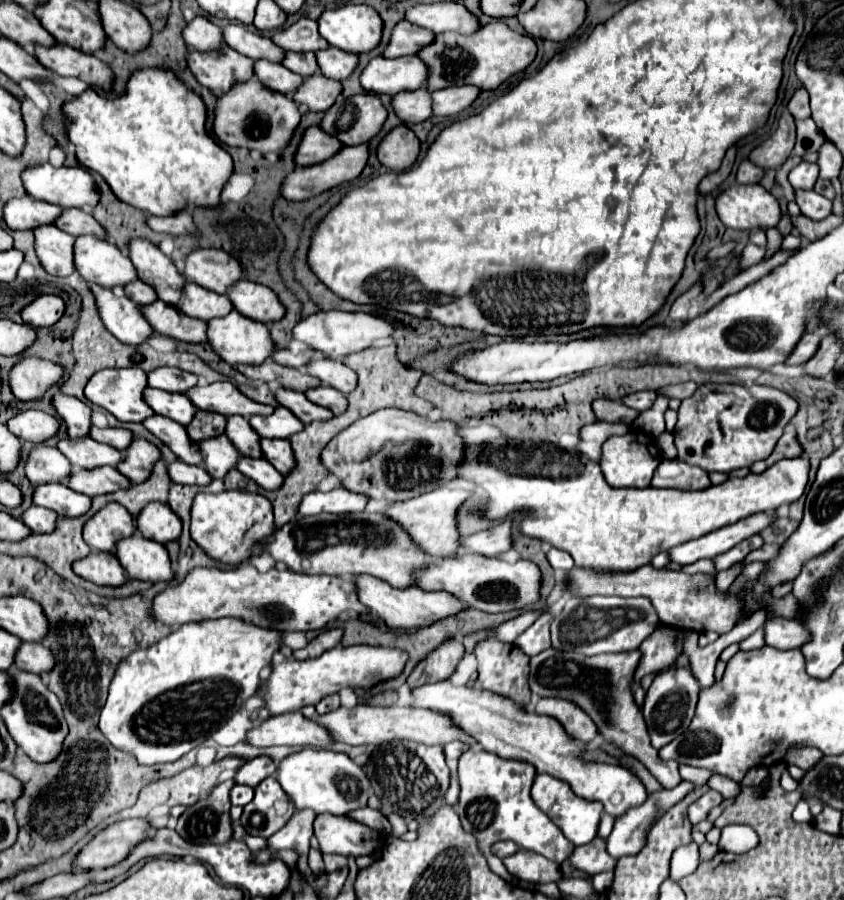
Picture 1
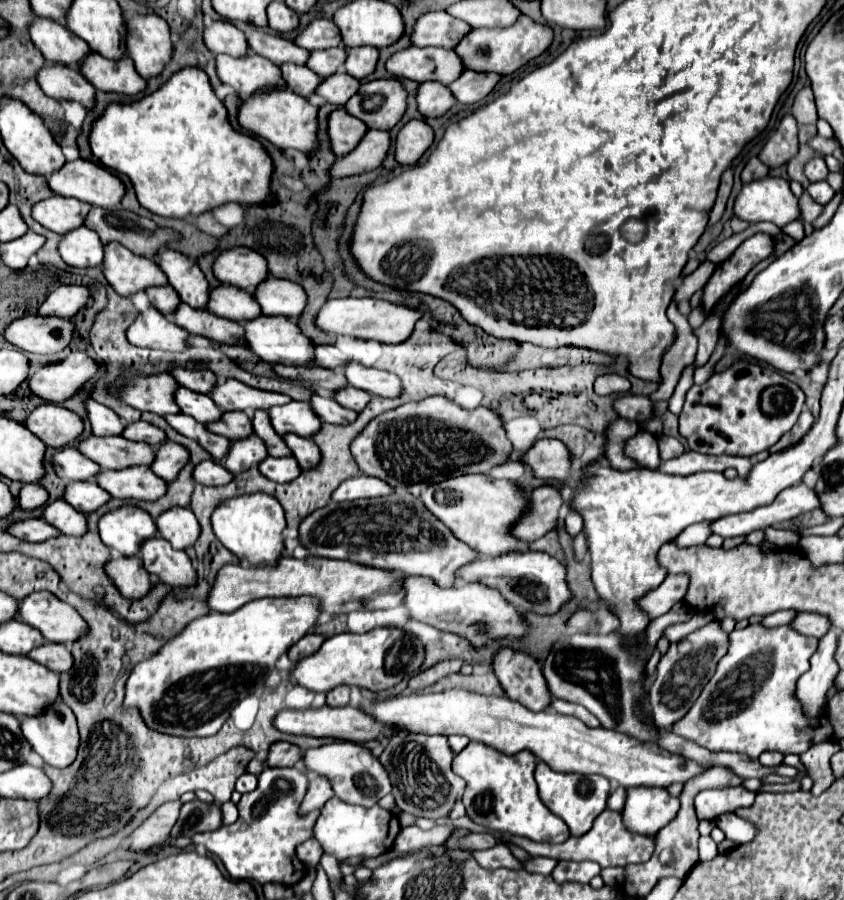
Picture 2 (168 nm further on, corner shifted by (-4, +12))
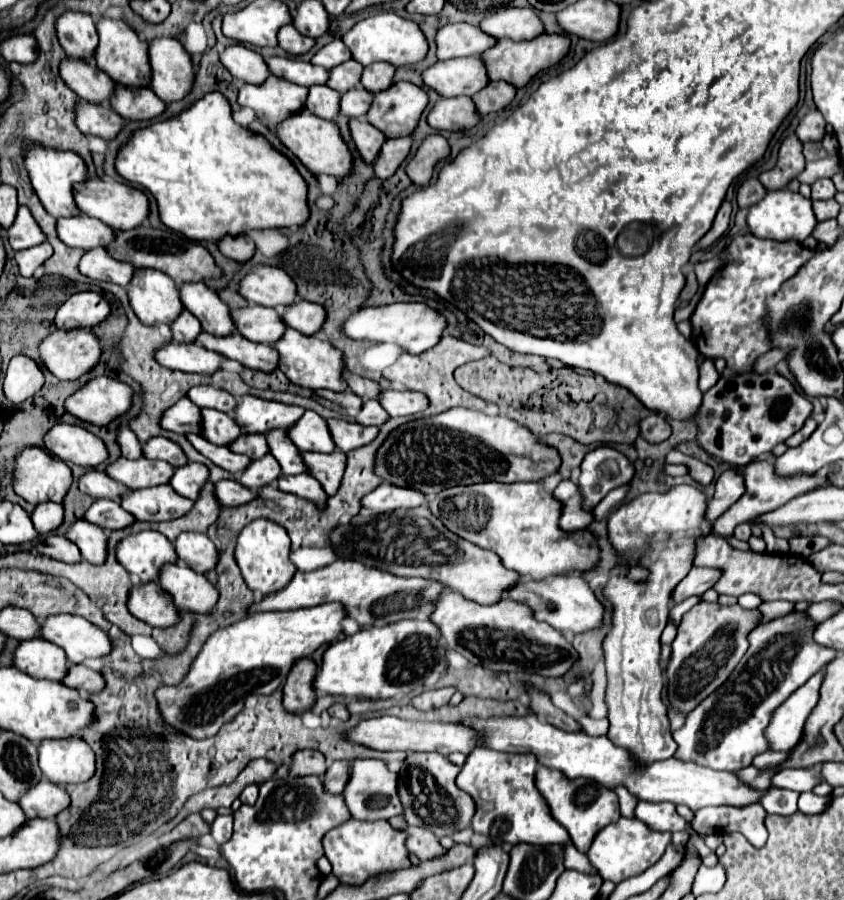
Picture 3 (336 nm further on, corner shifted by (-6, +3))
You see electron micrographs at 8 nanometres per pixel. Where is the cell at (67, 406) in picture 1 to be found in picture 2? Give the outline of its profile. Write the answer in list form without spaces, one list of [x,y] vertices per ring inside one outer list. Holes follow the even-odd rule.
[[[86,400],[86,410],[88,410],[88,418],[92,424],[92,432],[94,436],[120,436],[124,430],[124,422],[120,416],[116,416],[114,410],[94,402],[94,400]]]

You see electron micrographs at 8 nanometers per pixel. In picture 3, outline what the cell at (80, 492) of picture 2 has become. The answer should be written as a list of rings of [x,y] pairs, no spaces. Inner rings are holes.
[[[96,499],[84,513],[84,519],[106,529],[122,529],[134,523],[134,517],[126,513],[116,501],[110,499]]]

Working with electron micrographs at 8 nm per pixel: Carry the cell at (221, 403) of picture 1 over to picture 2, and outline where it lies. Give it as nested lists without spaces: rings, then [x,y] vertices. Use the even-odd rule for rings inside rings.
[[[232,378],[218,382],[210,396],[218,404],[218,408],[222,408],[222,412],[234,412],[234,410],[256,412],[256,410],[268,410],[272,406],[282,406],[292,402],[292,398],[286,394],[256,390]]]

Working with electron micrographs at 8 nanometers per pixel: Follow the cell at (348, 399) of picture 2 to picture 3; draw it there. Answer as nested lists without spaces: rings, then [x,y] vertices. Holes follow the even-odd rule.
[[[376,399],[364,401],[360,413],[356,415],[356,421],[362,425],[382,425],[382,421],[388,419],[388,413],[382,409],[382,405]]]

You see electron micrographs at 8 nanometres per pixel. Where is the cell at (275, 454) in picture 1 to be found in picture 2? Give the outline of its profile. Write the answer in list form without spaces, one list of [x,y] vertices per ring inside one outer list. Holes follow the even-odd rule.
[[[284,436],[288,448],[294,452],[294,458],[298,460],[302,470],[308,468],[316,468],[316,464],[320,462],[320,448],[316,448],[316,444],[312,444],[312,438],[302,438],[302,436]]]

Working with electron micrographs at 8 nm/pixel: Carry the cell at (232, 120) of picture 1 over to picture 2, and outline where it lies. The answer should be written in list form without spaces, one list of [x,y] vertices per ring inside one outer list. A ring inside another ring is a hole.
[[[288,88],[256,92],[240,106],[238,122],[248,132],[258,134],[284,150],[294,148],[304,154],[310,154],[312,148],[316,148],[318,144],[318,108]]]

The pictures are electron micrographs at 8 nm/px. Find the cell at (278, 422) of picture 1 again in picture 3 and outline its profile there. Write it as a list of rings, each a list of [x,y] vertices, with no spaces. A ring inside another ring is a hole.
[[[306,411],[292,427],[286,429],[286,433],[300,451],[330,453],[336,449],[326,421],[314,411]]]

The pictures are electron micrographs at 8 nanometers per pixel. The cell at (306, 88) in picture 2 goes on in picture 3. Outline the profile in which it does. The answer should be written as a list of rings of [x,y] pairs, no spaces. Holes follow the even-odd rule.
[[[312,85],[308,87],[306,97],[306,109],[322,119],[334,119],[338,113],[338,91],[326,87],[326,85]]]

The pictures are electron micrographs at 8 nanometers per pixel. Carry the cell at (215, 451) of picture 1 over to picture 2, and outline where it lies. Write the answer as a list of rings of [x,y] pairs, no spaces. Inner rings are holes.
[[[250,436],[250,438],[238,440],[232,444],[232,448],[224,460],[224,466],[232,474],[240,474],[240,472],[246,472],[250,466],[260,464],[260,460],[264,460],[264,456],[268,456],[264,442],[258,436]]]

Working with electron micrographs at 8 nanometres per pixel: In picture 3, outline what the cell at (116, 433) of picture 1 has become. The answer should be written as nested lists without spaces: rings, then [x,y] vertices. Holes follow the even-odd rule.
[[[166,437],[148,439],[142,445],[142,451],[144,451],[146,459],[162,459],[162,461],[170,463],[172,467],[178,467],[178,465],[186,463],[186,455],[182,453],[182,449],[174,441],[166,439]]]

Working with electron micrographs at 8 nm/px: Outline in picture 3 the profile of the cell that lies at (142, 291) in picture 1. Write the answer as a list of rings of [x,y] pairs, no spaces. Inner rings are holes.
[[[184,309],[176,317],[176,321],[170,323],[170,329],[172,329],[174,341],[182,343],[182,341],[194,341],[194,337],[200,333],[202,327],[200,327],[200,321],[188,309]]]

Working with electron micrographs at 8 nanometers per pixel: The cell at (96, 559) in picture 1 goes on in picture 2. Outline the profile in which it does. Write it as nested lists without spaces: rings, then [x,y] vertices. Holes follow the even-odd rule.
[[[140,556],[112,558],[106,564],[106,572],[114,580],[116,588],[120,590],[120,594],[124,598],[134,598],[136,600],[136,598],[146,596],[154,588],[152,580],[150,580],[150,574],[142,566]]]

